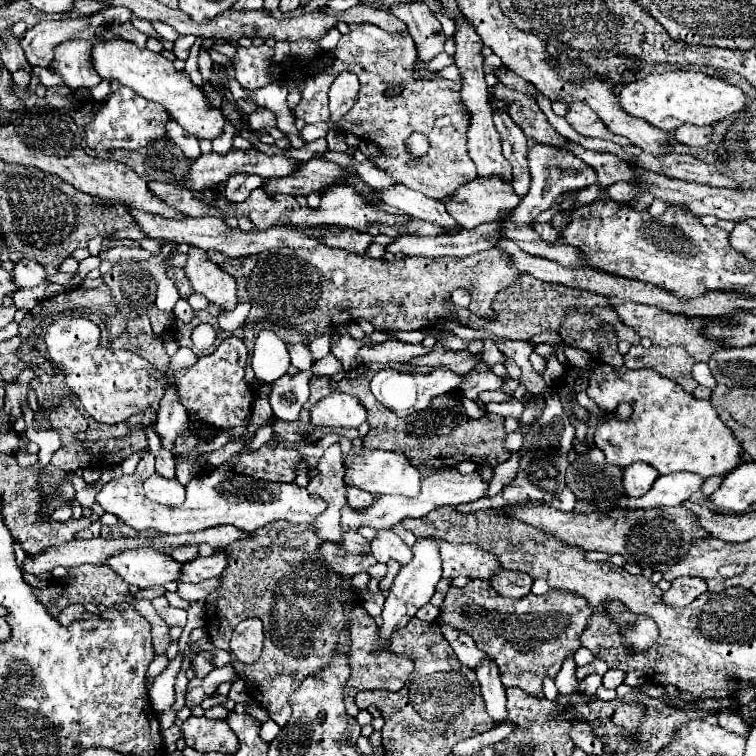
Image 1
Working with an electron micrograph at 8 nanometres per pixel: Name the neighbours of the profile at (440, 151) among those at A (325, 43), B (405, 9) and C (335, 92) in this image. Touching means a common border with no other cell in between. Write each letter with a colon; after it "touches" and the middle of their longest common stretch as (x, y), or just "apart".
A: touches (333, 46)
B: touches (414, 43)
C: touches (357, 94)

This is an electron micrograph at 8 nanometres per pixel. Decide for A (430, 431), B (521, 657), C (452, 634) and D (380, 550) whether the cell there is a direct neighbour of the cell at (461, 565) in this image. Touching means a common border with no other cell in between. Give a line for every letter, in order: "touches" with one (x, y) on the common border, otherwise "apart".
A: apart
B: touches (480, 578)
C: apart
D: apart

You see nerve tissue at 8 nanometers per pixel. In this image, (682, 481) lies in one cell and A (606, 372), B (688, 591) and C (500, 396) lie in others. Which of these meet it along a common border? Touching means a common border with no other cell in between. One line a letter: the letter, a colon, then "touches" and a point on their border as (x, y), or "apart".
A: touches (685, 470)
B: apart
C: apart

